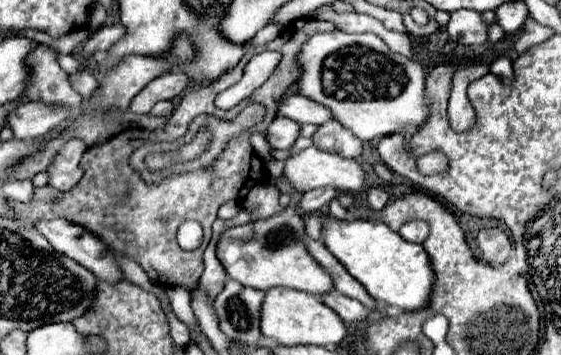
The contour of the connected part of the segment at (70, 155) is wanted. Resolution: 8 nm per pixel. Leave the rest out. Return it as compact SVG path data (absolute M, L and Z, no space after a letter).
M67 139L63 143L63 147L57 151L53 163L47 167L47 173L49 173L47 185L63 192L75 187L83 175L79 161L81 161L81 155L85 153L85 149L87 149L85 141Z

